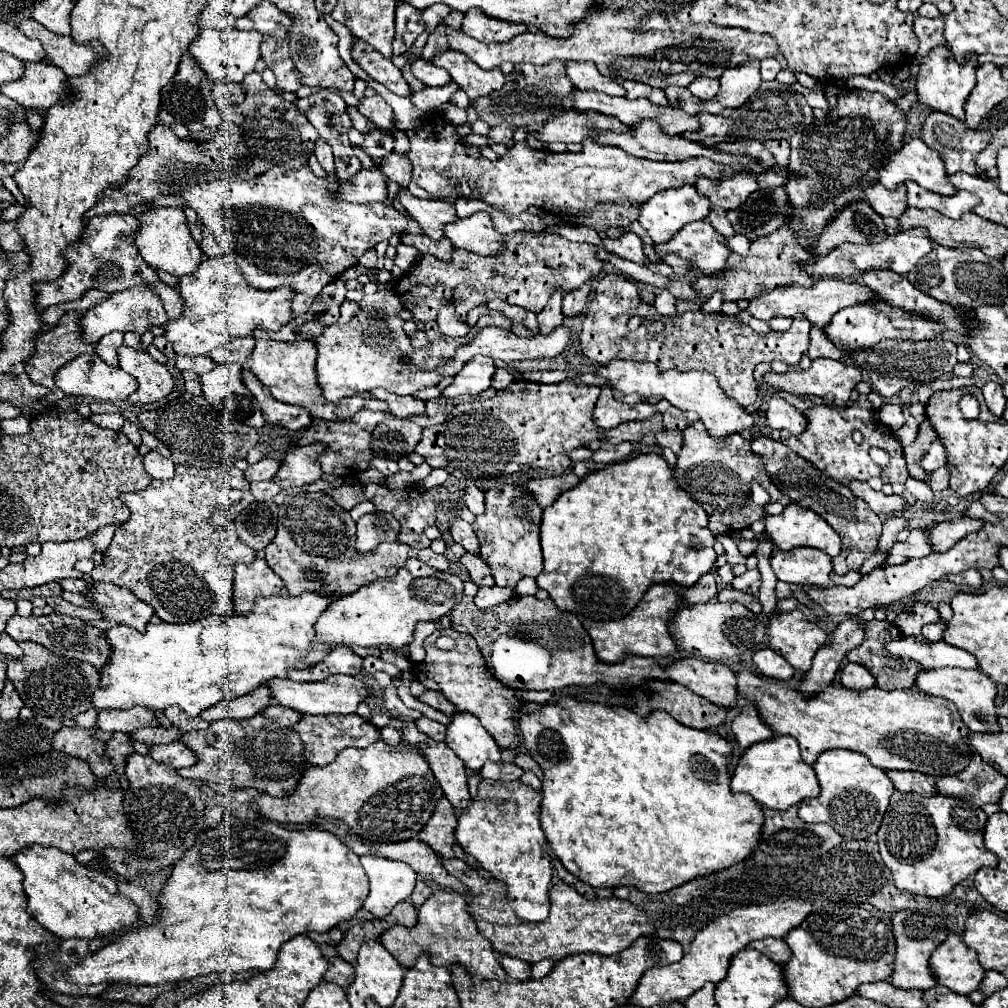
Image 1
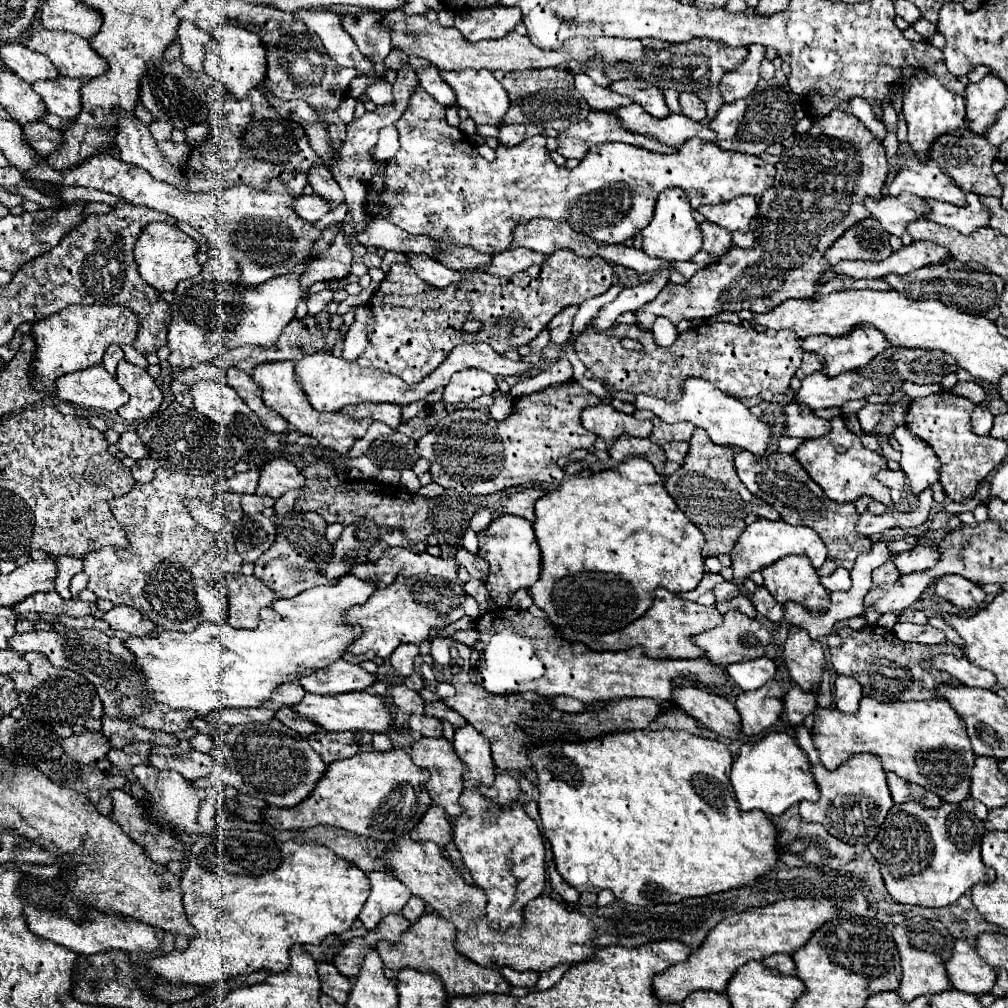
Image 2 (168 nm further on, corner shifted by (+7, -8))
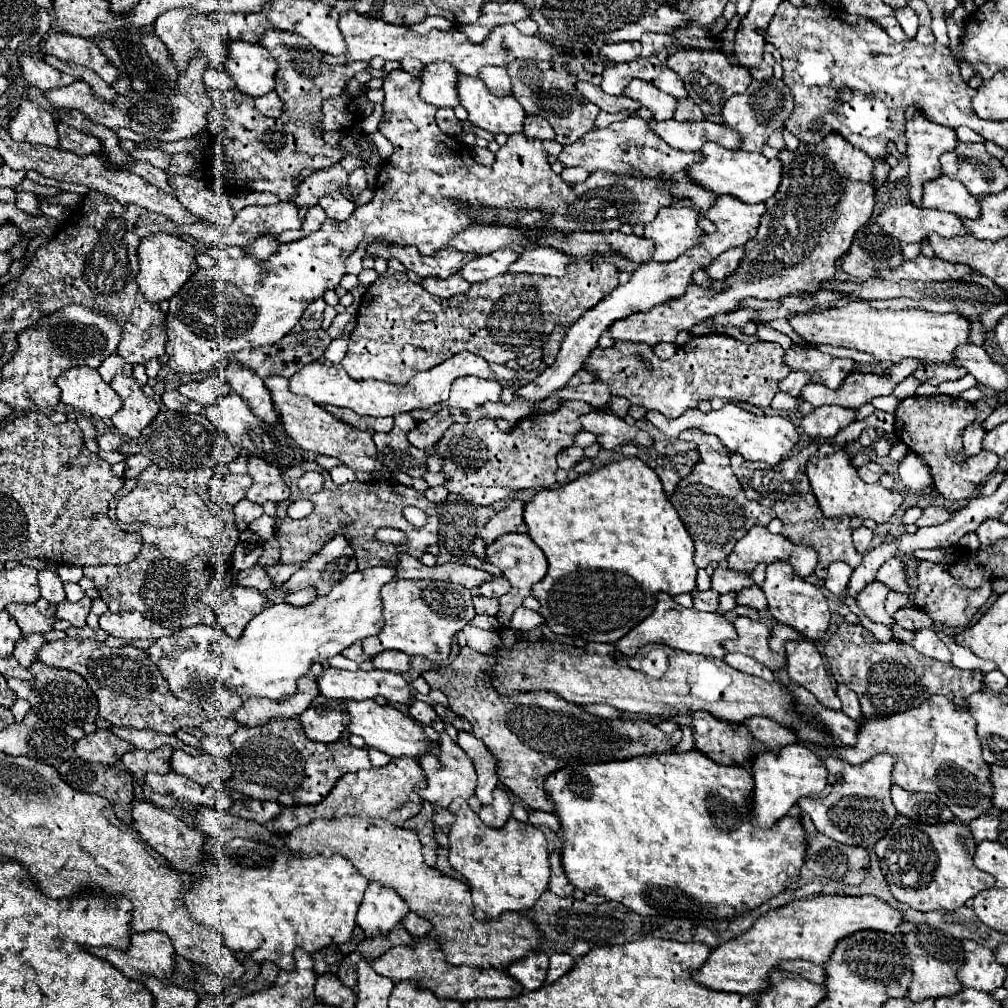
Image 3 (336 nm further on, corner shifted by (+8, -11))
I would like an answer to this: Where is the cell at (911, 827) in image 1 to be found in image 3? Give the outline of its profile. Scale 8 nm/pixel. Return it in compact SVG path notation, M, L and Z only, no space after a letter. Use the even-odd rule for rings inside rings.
M897 817L887 835L875 845L881 871L889 883L893 897L917 911L959 909L977 893L993 887L995 879L973 865L975 841L963 823L925 825L907 817Z

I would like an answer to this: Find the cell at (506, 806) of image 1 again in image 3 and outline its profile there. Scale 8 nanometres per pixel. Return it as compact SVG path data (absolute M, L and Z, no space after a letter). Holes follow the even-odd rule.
M459 797L451 801L449 811L455 815L449 827L449 863L463 875L471 889L475 915L497 919L505 911L521 913L531 909L547 889L551 875L545 835L537 827L519 823L513 817L501 829L485 827Z

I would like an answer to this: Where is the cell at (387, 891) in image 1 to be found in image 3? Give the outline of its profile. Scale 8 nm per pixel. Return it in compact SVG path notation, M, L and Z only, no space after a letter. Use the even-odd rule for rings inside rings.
M369 883L357 911L357 925L363 929L365 937L385 935L397 923L401 923L403 915L407 913L409 909L395 891L389 891L379 883Z

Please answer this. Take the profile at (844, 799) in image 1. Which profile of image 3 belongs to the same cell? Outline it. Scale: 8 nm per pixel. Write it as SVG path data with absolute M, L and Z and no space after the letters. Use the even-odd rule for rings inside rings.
M877 755L875 759L863 765L843 763L839 771L841 781L835 783L829 795L815 797L815 799L803 797L799 799L799 807L805 813L809 813L819 833L843 845L857 845L871 851L873 845L887 833L887 829L897 817L895 805L889 797L889 787L893 783L891 781L893 765L895 765L895 759L891 759L891 755Z

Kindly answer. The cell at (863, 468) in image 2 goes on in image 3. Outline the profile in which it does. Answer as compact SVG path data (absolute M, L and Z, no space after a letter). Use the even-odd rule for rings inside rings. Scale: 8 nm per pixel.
M837 451L829 457L813 457L807 463L807 477L811 483L811 489L817 497L819 509L827 517L861 517L861 519L873 519L877 525L889 523L889 519L897 513L897 509L903 505L903 495L895 489L887 489L883 485L867 485L857 475L857 469L851 467L849 455L845 451Z

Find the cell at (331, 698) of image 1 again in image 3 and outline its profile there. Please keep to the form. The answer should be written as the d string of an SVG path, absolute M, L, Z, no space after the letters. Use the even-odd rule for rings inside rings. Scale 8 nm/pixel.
M373 699L371 701L347 701L345 703L347 707L347 715L349 715L349 731L355 733L355 735L361 735L367 743L367 747L375 747L391 757L403 757L403 755L409 755L409 757L419 757L419 755L439 755L439 745L429 741L423 727L419 723L415 723L411 717L403 715L399 709L387 705L387 707L381 707L377 705Z

